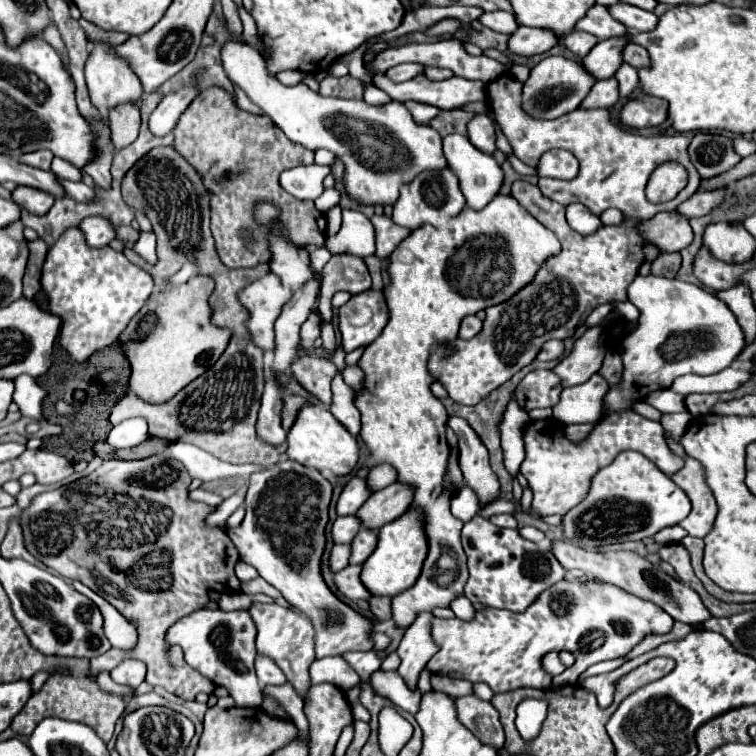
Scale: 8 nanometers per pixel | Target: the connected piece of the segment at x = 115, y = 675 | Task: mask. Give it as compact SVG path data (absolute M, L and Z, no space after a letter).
M126 659L124 663L120 663L118 667L114 667L110 671L112 681L118 685L128 685L132 689L136 689L146 675L146 667L142 667L142 663L138 663L136 659Z

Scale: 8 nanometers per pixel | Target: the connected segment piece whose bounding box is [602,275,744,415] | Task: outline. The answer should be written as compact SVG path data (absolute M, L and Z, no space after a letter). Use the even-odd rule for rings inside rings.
M638 275L628 287L628 301L640 309L640 319L638 327L620 343L624 363L622 381L608 389L602 401L602 415L632 409L632 405L648 393L668 389L680 375L710 375L714 371L722 371L744 349L742 329L730 309L700 285L654 275Z

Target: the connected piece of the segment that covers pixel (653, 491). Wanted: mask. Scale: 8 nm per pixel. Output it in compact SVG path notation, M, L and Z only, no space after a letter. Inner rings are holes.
M622 451L608 467L594 475L588 497L564 515L564 539L584 549L596 549L602 543L640 541L656 535L664 527L678 525L688 517L690 509L688 495L648 457L638 451ZM614 503L626 507L614 509Z

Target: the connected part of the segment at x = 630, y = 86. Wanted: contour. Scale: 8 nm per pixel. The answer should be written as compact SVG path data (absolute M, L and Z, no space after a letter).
M624 63L618 71L616 71L616 79L620 83L620 95L628 97L638 89L638 71L634 67L630 67L628 63Z

